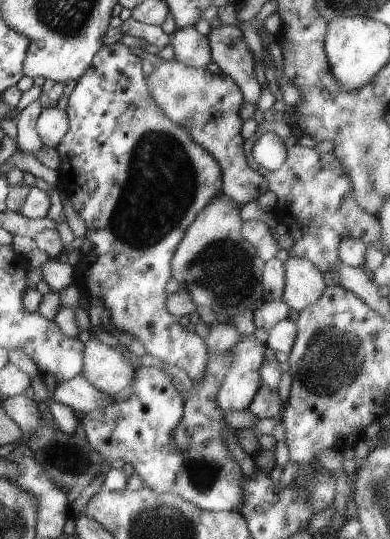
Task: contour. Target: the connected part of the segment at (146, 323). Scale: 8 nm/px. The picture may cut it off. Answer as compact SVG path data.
M115 43L114 45L107 45L101 49L87 73L83 75L81 81L77 81L71 97L69 97L69 105L67 105L66 113L70 119L70 132L63 137L61 145L57 145L57 153L61 158L61 164L58 171L60 174L61 189L67 192L70 203L77 211L79 216L85 221L87 232L84 237L87 237L93 243L93 249L90 255L82 255L80 262L75 266L78 272L79 285L82 288L82 293L86 294L89 299L97 297L103 301L105 305L105 322L110 322L111 325L117 325L121 332L126 332L135 336L148 351L150 355L163 361L166 365L177 366L193 381L193 383L201 383L205 381L207 375L207 357L208 348L205 341L199 337L195 332L189 333L185 331L177 319L166 309L167 299L169 295L165 291L165 283L171 281L173 278L173 260L175 251L179 247L179 241L183 241L186 236L187 229L193 225L193 221L199 217L199 213L203 213L203 209L207 209L207 205L211 205L211 201L215 201L215 197L219 197L223 193L223 173L222 166L219 165L217 159L213 157L203 146L199 146L193 140L187 129L181 125L175 125L170 117L155 103L154 98L151 97L150 91L147 89L145 77L143 77L143 59L135 53L131 53L130 47L123 43Z

